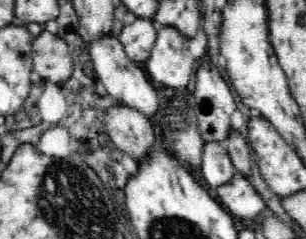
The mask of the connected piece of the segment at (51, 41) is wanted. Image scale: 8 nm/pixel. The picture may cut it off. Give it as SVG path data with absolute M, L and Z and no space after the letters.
M44 30L32 43L33 71L39 73L43 82L65 83L73 73L73 58L64 39Z

